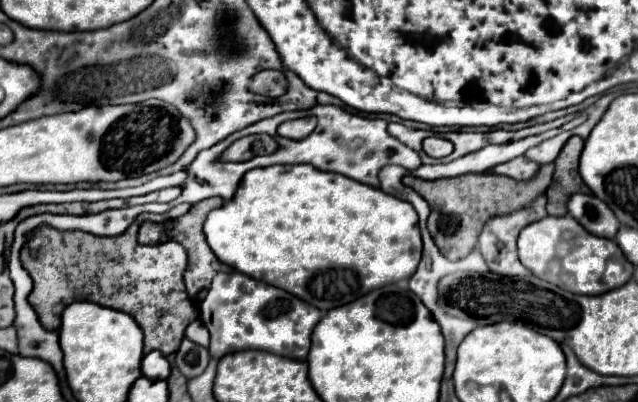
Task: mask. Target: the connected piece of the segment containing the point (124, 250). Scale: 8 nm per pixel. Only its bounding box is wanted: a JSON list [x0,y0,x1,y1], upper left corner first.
[20,204,198,356]

